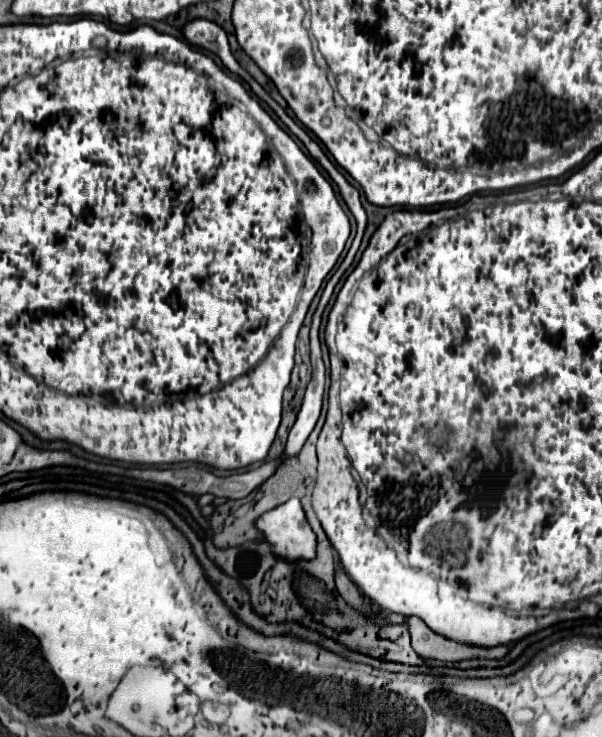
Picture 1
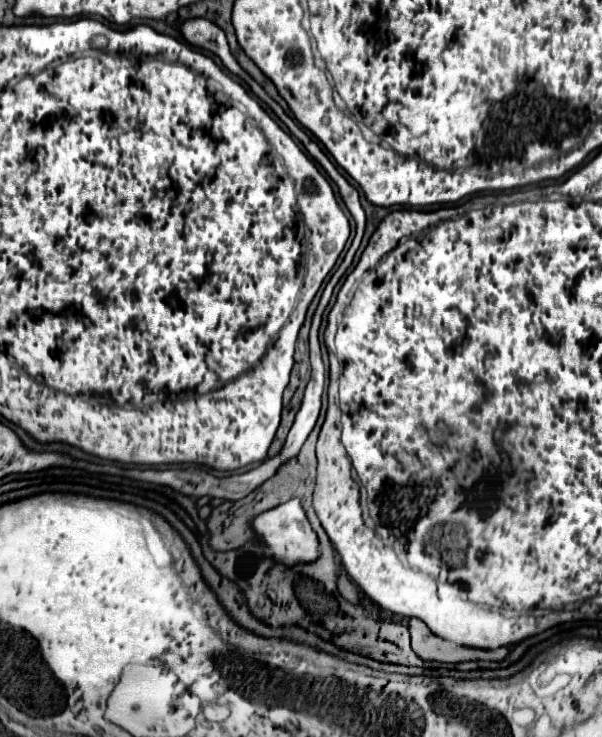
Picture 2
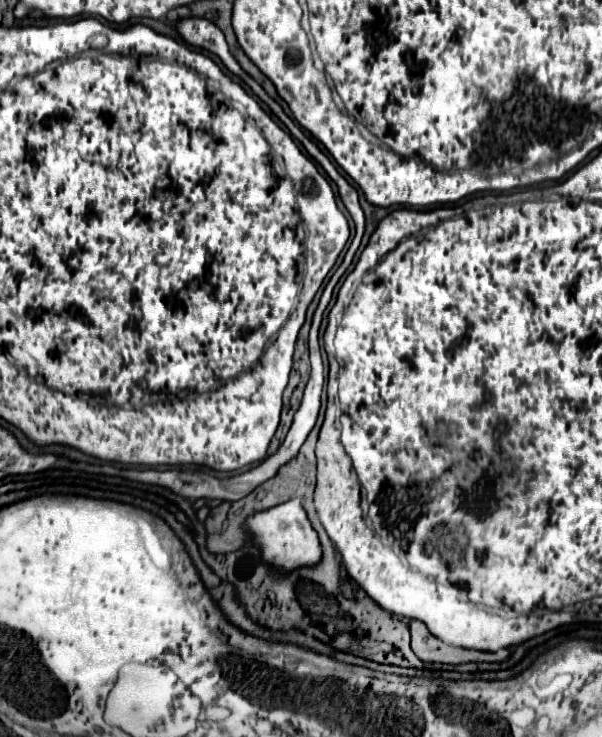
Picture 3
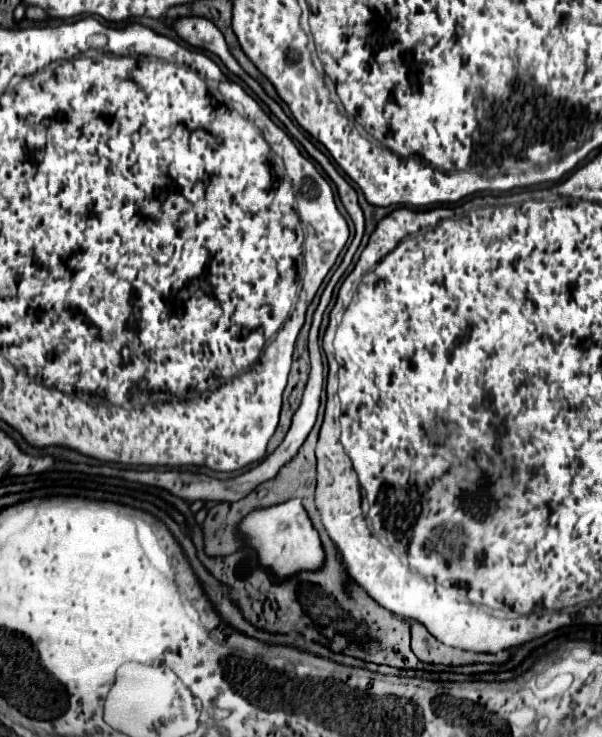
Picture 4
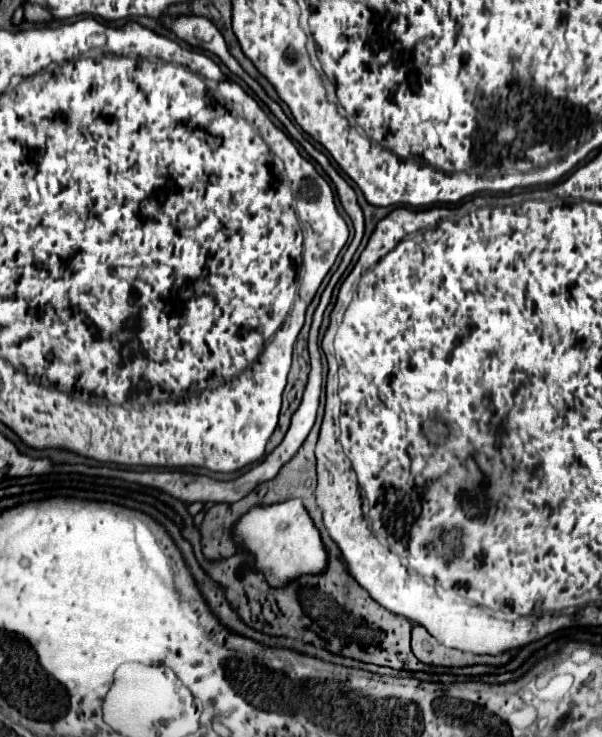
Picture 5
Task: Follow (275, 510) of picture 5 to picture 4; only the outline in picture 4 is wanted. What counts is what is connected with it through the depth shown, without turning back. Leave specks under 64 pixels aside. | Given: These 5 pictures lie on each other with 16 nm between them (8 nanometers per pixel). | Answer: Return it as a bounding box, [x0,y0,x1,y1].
[244,498,324,580]

